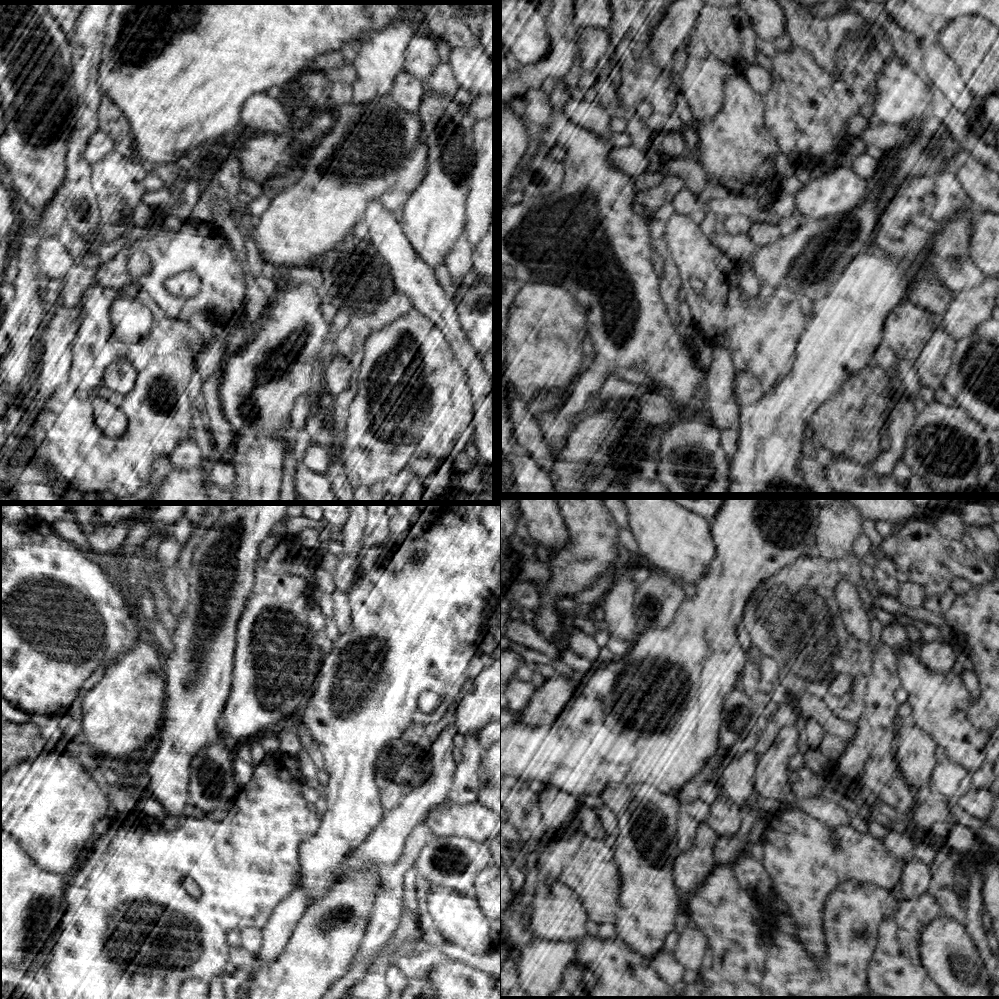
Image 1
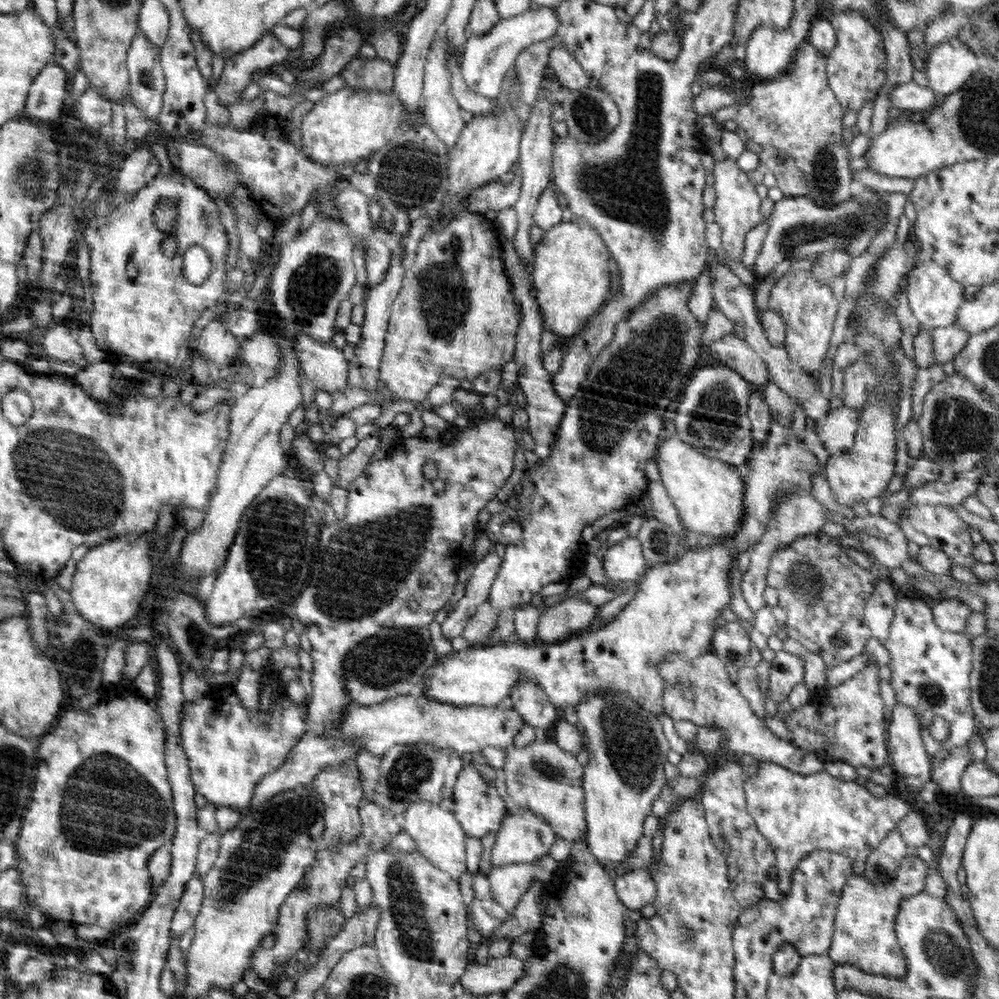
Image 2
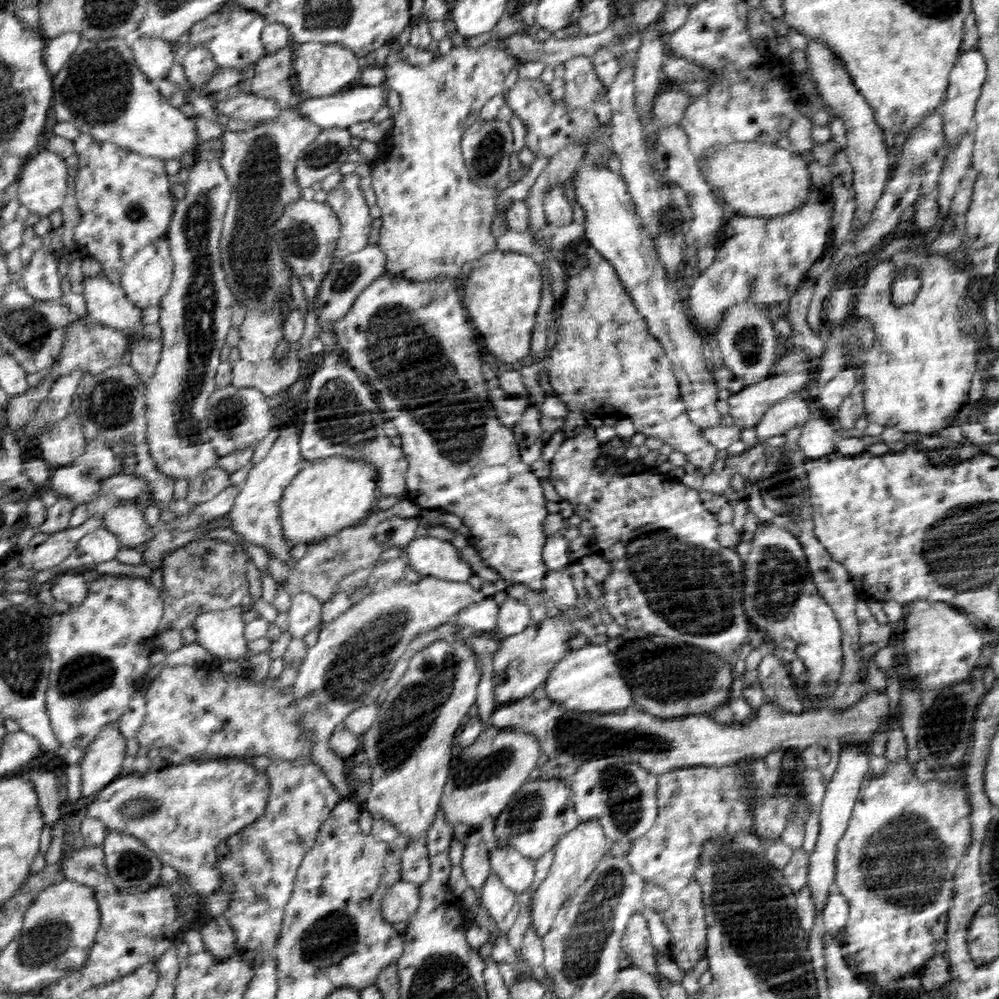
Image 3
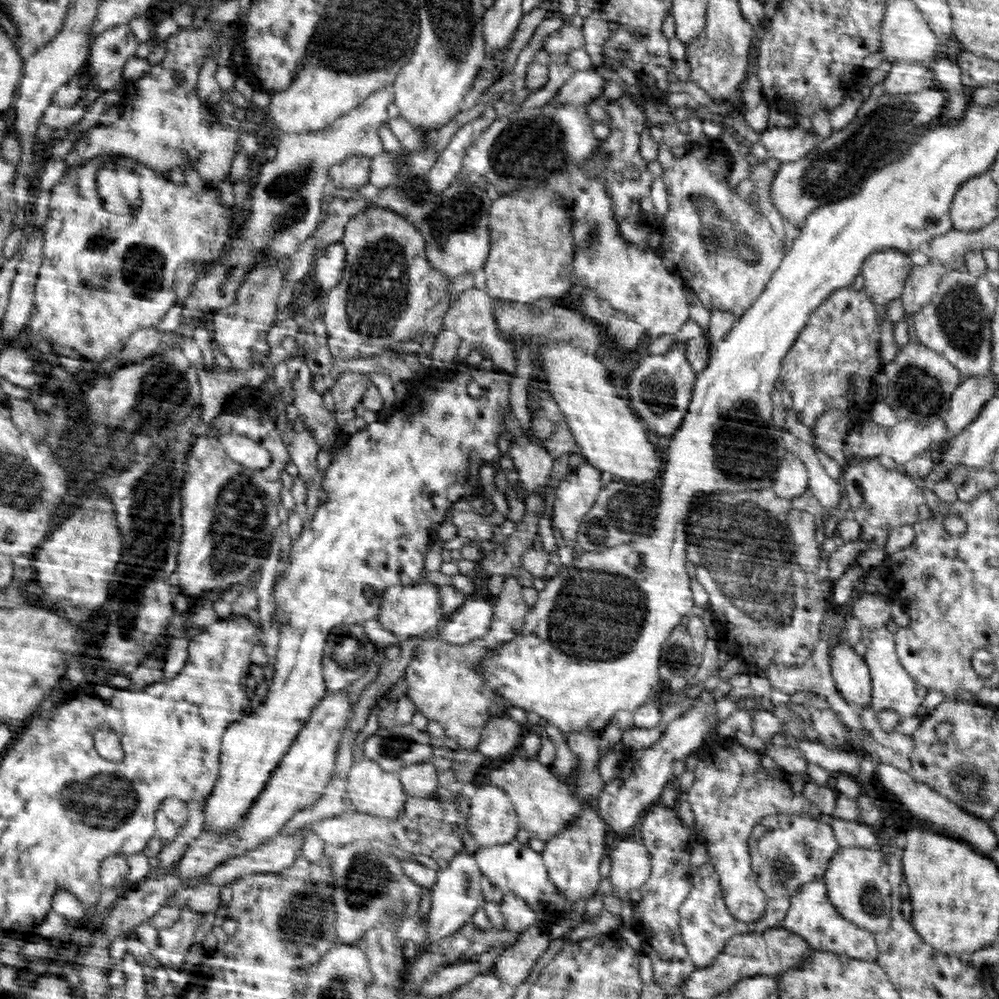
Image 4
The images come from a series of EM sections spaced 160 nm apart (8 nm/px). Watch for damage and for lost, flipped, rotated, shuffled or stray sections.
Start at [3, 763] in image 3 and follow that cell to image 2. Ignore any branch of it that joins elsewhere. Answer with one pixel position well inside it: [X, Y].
[978, 781]

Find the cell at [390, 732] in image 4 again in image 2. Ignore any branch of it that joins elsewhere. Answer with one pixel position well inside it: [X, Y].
[410, 773]

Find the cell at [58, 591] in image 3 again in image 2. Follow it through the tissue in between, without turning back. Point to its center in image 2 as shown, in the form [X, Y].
[951, 615]

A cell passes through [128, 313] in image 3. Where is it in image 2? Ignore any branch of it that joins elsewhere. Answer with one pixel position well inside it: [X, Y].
[987, 309]

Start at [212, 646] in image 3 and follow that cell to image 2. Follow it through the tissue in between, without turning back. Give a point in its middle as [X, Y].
[787, 672]

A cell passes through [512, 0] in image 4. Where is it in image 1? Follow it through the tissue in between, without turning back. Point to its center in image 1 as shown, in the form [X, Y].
[506, 139]

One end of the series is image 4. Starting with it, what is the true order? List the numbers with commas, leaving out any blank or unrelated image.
4, 1, 2, 3

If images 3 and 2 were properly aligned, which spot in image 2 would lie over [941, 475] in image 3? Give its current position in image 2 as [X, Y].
[109, 405]

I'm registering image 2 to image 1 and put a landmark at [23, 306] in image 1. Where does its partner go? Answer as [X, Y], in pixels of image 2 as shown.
[77, 164]

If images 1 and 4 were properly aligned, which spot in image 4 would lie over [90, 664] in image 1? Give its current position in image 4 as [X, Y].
[39, 528]

